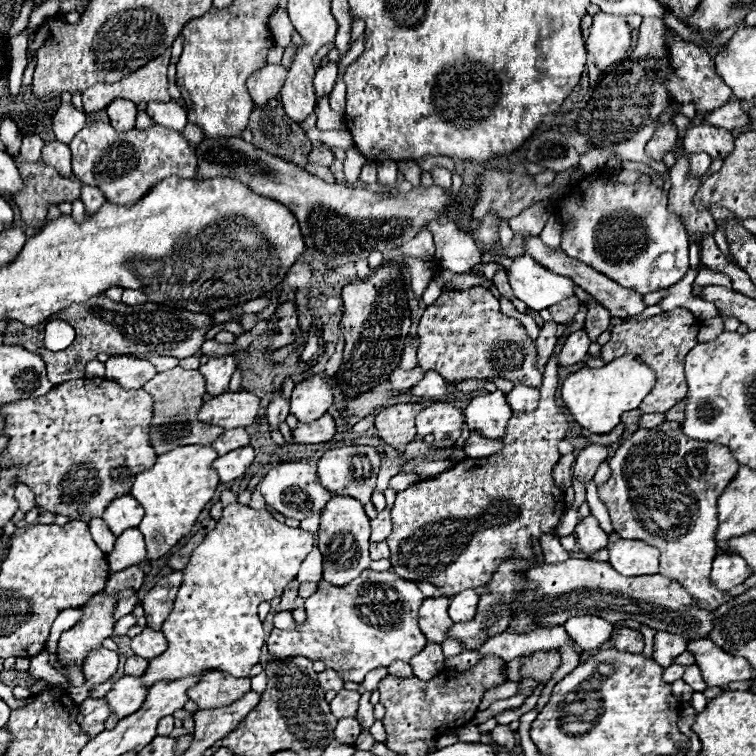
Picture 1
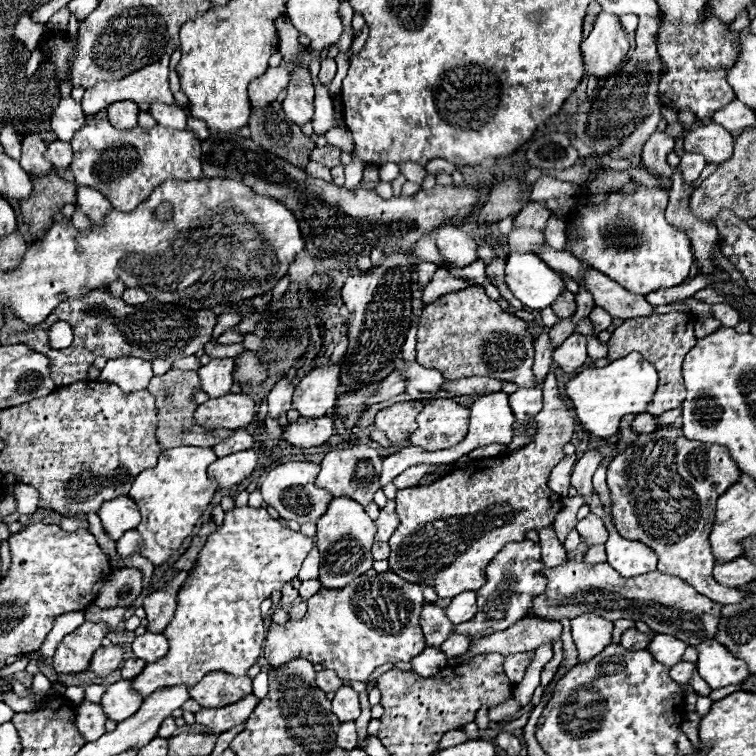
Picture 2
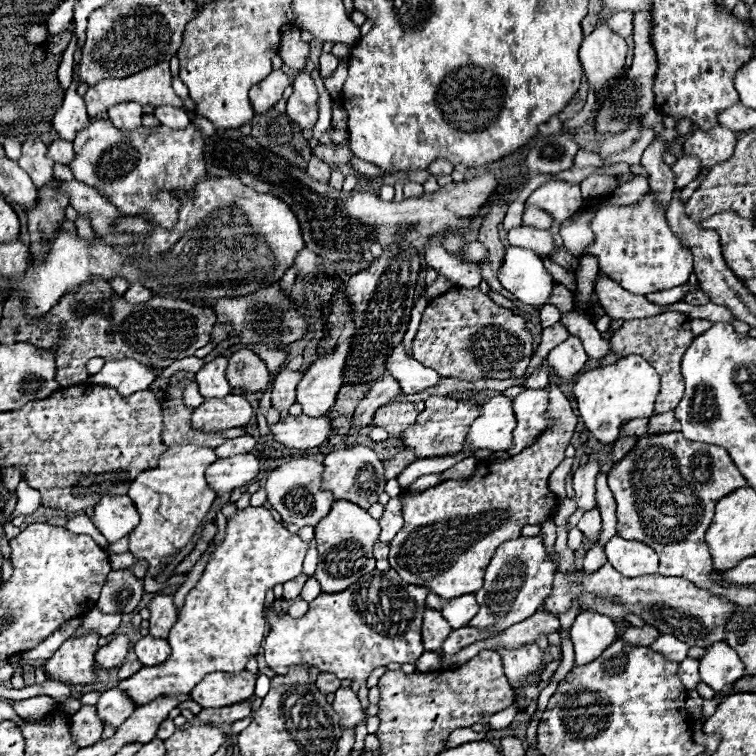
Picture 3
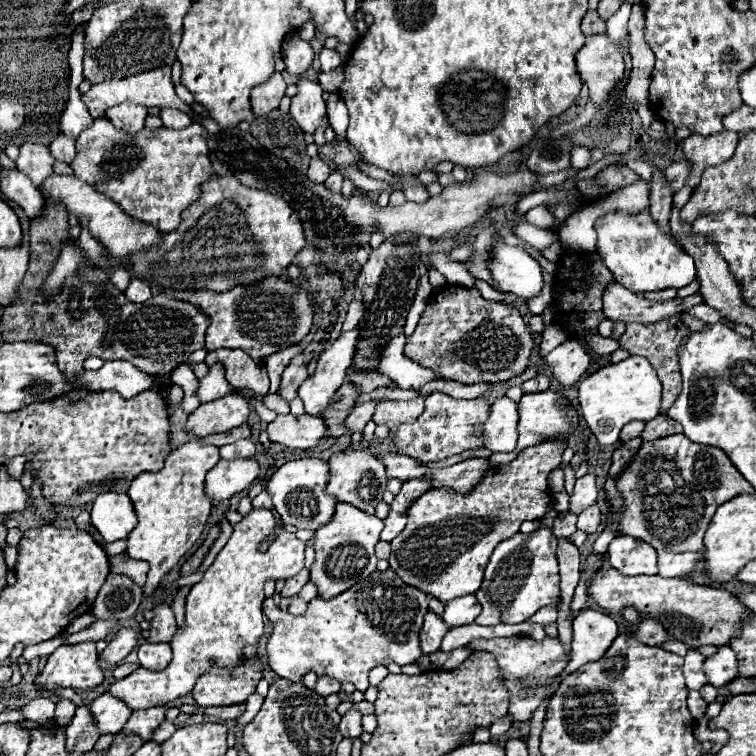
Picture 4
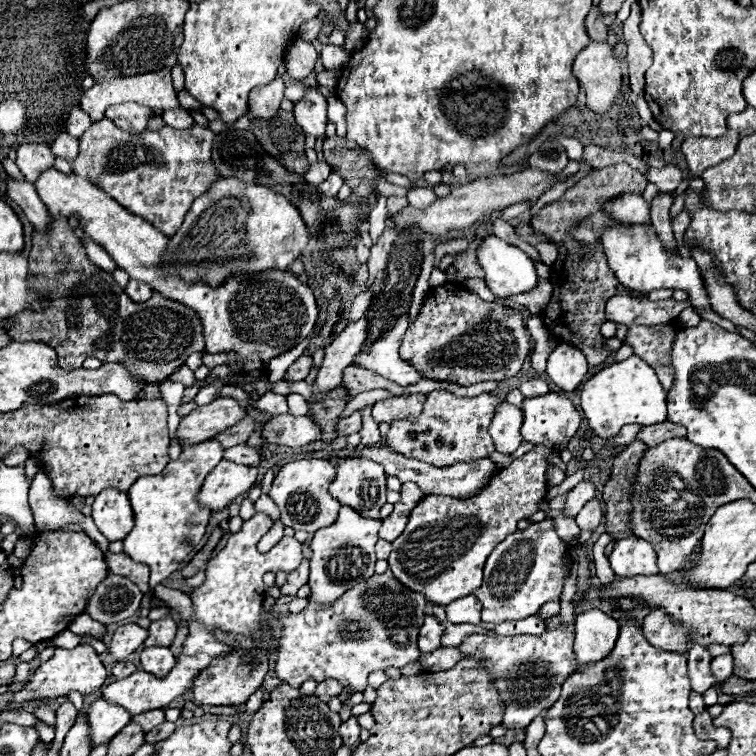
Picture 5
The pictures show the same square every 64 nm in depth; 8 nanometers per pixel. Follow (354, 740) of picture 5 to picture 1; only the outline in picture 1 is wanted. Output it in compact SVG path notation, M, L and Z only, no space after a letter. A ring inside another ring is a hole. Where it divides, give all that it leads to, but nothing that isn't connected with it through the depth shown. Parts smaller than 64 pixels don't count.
M338 690L336 698L330 702L330 708L332 708L332 714L336 718L354 718L356 712L358 712L358 700L360 700L360 694L354 692L354 690Z

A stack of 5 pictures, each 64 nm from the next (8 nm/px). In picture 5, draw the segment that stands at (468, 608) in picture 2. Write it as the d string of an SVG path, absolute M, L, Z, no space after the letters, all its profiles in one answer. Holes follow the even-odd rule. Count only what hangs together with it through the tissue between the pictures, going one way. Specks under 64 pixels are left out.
M470 594L470 596L458 598L450 606L446 606L446 620L450 624L476 624L476 626L480 626L482 624L482 622L478 622L480 610L482 610L482 604L478 602L478 598L474 598L474 594Z

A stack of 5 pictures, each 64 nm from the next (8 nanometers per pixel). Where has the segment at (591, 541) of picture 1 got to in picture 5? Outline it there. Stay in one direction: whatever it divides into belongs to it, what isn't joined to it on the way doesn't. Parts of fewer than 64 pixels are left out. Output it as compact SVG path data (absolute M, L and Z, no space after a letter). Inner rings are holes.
M592 498L590 502L586 502L586 506L576 516L576 522L582 530L594 530L600 524L600 520L602 520L602 508L598 498Z

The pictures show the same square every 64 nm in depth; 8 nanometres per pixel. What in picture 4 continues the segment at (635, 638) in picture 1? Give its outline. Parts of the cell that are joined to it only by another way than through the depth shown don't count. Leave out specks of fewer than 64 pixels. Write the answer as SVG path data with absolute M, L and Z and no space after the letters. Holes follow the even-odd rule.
M644 618L640 626L634 630L634 636L648 646L660 646L668 640L674 640L674 636L662 624L658 624L656 618Z

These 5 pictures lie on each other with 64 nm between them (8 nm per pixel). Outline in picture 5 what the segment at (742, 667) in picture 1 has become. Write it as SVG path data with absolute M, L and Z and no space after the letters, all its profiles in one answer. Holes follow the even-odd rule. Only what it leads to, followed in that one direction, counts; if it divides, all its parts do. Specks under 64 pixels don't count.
M726 654L726 656L716 656L716 658L712 660L710 668L712 668L716 680L718 680L718 682L724 682L726 678L732 676L732 656L730 656L730 654Z

